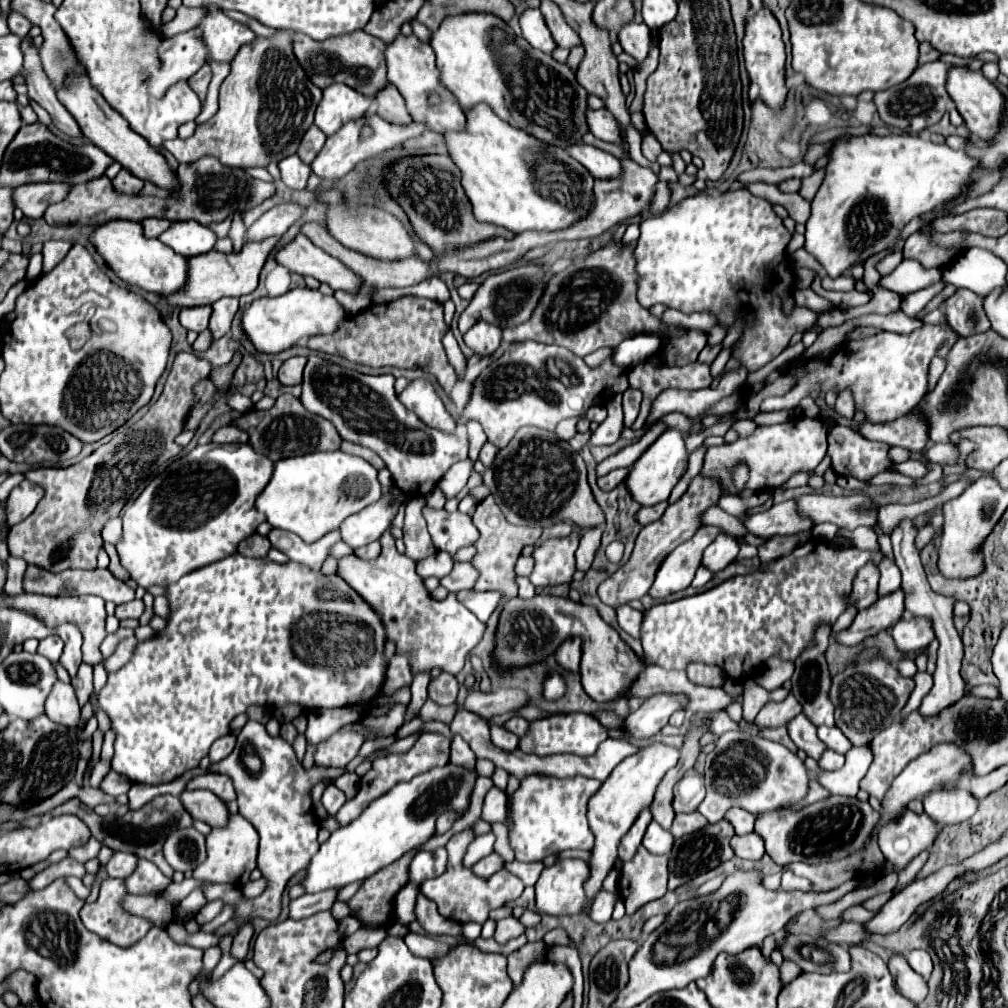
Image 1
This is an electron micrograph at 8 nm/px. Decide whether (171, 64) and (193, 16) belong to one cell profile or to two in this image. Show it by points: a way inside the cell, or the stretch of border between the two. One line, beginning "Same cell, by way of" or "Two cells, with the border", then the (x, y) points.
Two cells, with the border (162, 38), (167, 38), (179, 33), (184, 33), (190, 31), (191, 29), (194, 29), (195, 27), (198, 27)

